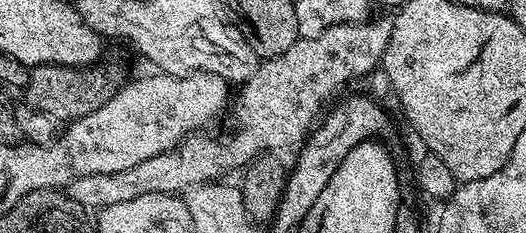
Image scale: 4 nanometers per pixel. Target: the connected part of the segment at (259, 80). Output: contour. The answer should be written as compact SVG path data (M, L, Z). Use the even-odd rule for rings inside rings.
M374 16L368 21L347 23L339 27L331 27L318 37L298 39L283 55L264 58L258 64L255 75L236 90L231 101L233 113L233 130L226 137L201 137L205 135L190 135L177 146L165 153L155 155L151 159L143 159L135 163L135 167L127 167L127 171L117 171L115 175L83 175L67 186L67 196L75 203L82 205L88 211L100 211L112 207L115 203L124 203L130 199L139 199L139 195L152 193L184 194L194 189L196 185L207 185L218 179L225 179L228 173L244 170L250 162L256 161L262 155L268 154L268 149L278 149L281 153L296 154L309 139L311 130L318 124L325 100L332 93L337 93L348 81L356 77L365 77L374 68L380 66L383 55L387 51L387 42L391 40L392 20L388 16Z

